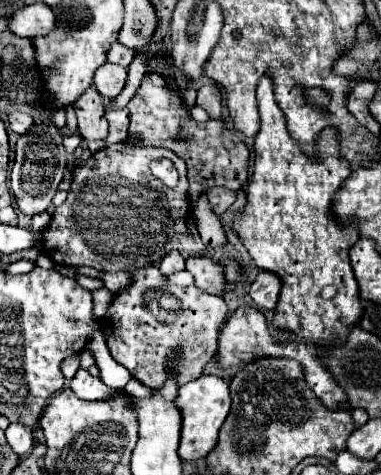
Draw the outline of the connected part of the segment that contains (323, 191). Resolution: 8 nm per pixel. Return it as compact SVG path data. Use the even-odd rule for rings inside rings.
M265 74L257 84L257 104L261 116L261 128L255 136L255 166L253 176L247 184L247 202L243 210L235 214L233 228L237 230L243 246L255 260L261 270L273 272L281 276L283 288L275 308L273 324L277 328L287 328L299 334L301 338L309 338L313 344L331 344L333 338L341 338L347 334L347 326L355 324L363 312L357 280L349 262L349 248L359 240L359 228L355 222L343 226L333 212L333 196L341 190L341 184L351 176L351 164L343 160L339 146L339 128L327 126L319 138L315 140L317 156L307 156L301 146L291 138L287 130L287 118L281 108L277 108L273 80ZM333 284L337 294L333 298L323 298L321 290Z

